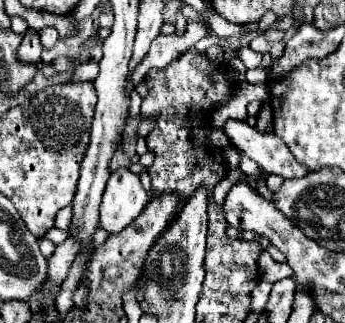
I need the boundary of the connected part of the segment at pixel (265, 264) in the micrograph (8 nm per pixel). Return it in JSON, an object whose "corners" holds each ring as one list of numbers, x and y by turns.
{"corners":[[267,250,261,252,259,258,259,270,261,270,261,280,265,282,279,282,285,276,291,276,291,268,285,262,275,262]]}

